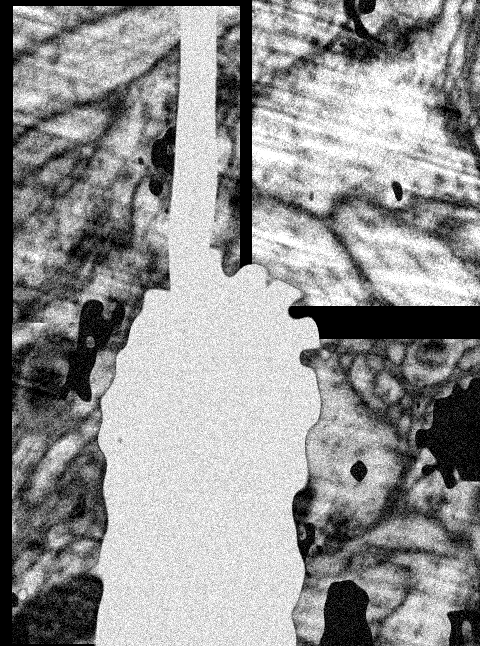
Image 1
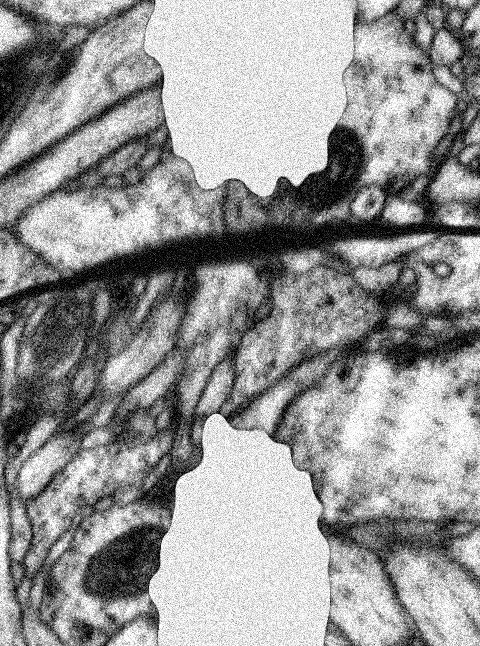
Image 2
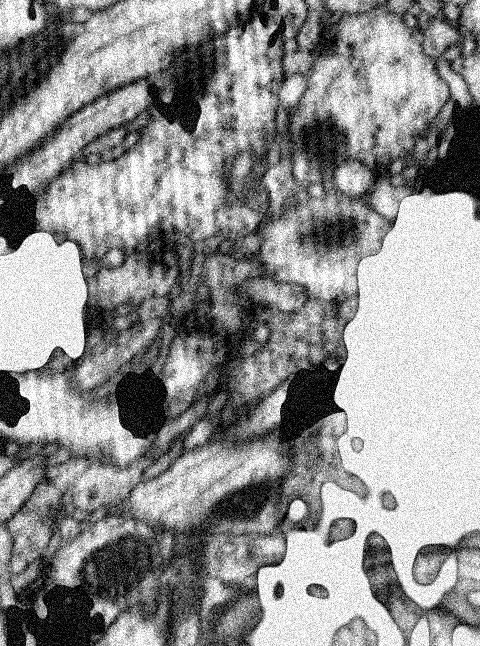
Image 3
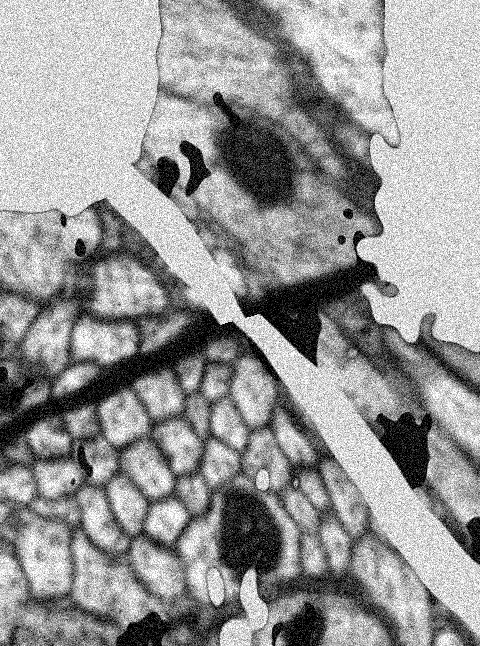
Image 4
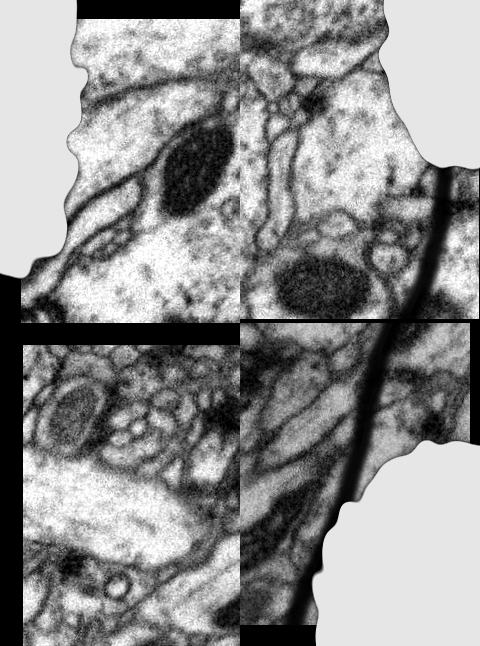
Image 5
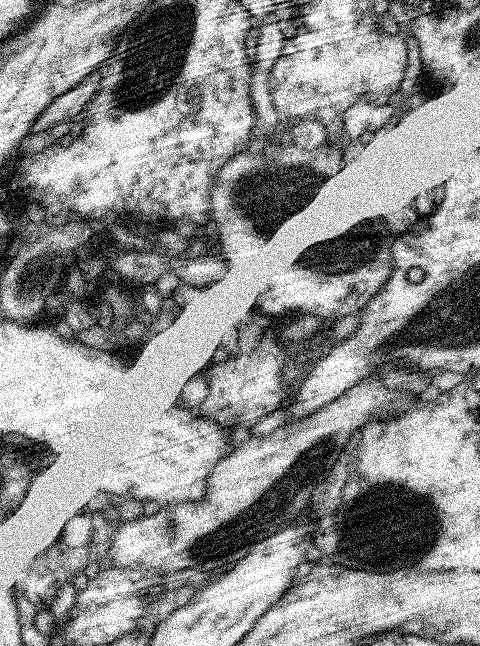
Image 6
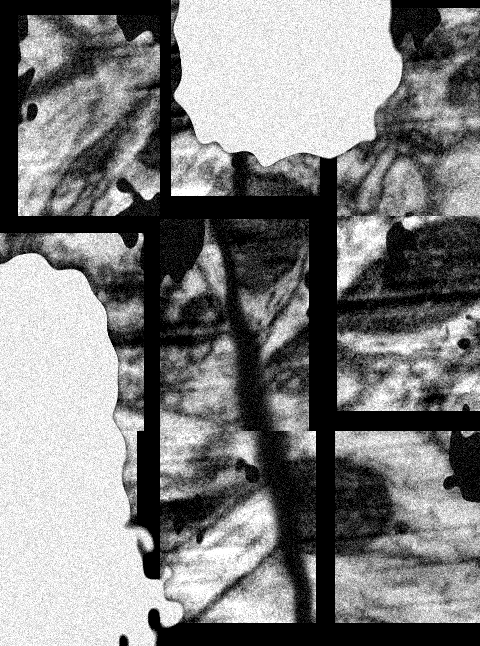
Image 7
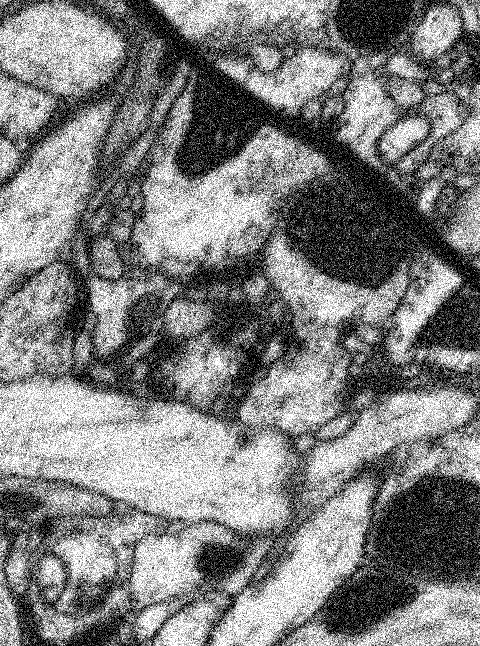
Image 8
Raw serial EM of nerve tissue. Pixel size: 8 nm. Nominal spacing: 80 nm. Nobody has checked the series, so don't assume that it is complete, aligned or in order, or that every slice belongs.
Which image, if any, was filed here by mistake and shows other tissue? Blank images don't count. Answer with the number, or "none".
4

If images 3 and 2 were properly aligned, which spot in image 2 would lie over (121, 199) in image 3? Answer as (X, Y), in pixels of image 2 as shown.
(134, 238)

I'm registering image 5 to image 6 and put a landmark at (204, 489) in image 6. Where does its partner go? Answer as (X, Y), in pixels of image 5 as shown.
(216, 563)

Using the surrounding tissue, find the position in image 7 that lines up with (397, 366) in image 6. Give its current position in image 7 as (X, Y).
(301, 373)

